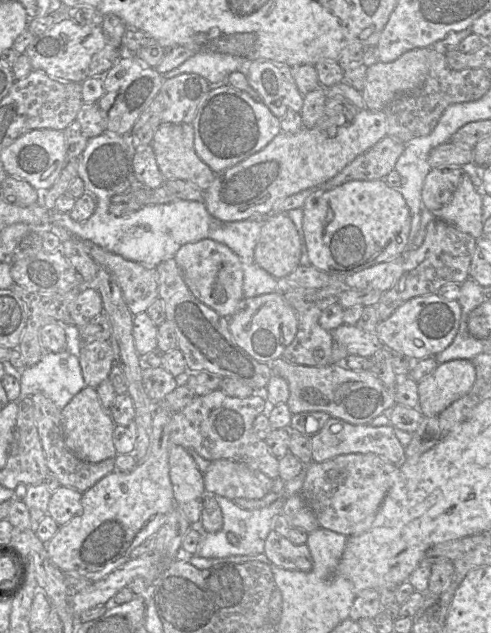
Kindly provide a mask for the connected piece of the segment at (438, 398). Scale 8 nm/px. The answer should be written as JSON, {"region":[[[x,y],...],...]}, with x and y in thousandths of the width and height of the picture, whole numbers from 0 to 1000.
{"region":[[[955,567],[894,573],[884,586],[849,603],[853,649],[866,659],[890,657],[957,616],[967,594],[967,580]]]}

